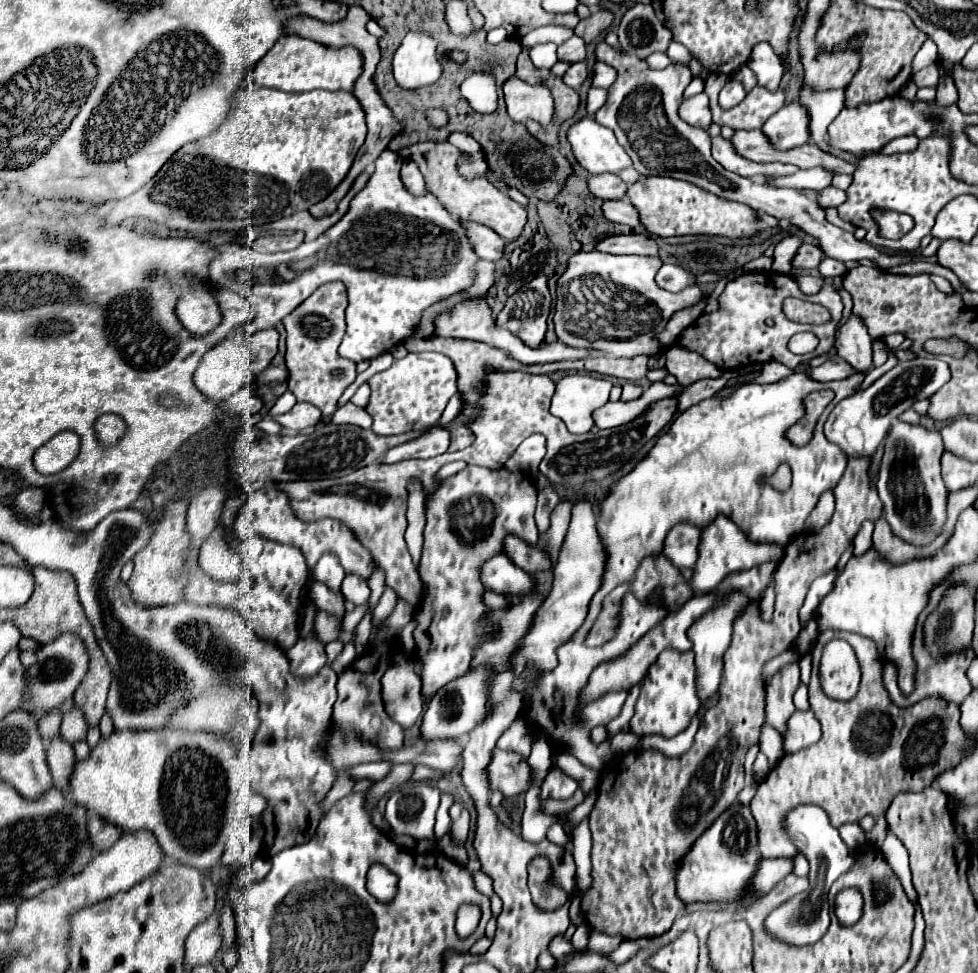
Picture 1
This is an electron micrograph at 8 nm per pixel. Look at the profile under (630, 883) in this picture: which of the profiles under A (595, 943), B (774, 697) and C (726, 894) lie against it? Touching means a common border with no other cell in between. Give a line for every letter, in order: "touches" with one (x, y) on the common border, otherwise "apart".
A: touches (610, 934)
B: touches (764, 700)
C: touches (688, 850)

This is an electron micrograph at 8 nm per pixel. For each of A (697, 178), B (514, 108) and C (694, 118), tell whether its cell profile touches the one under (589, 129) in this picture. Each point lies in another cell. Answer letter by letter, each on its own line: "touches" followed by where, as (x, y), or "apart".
A: touches (616, 139)
B: apart
C: apart

